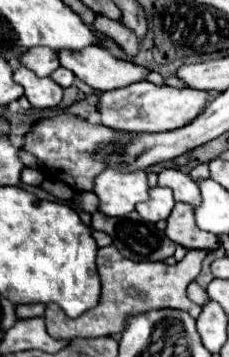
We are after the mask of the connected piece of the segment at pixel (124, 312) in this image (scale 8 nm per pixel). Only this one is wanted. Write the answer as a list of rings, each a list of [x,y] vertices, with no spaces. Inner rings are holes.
[[[113,245],[101,247],[97,251],[97,271],[101,277],[99,305],[77,319],[67,319],[67,315],[63,315],[63,311],[59,311],[55,303],[45,305],[43,319],[47,325],[47,333],[53,339],[75,339],[75,337],[91,339],[91,337],[103,337],[103,335],[113,337],[123,331],[129,317],[155,311],[155,309],[179,309],[179,311],[187,311],[191,317],[197,319],[201,313],[201,307],[189,301],[185,289],[199,275],[201,261],[205,259],[205,255],[207,251],[187,251],[183,261],[175,265],[165,265],[161,261],[135,263],[135,261],[123,259],[123,255],[119,255],[119,251]]]

